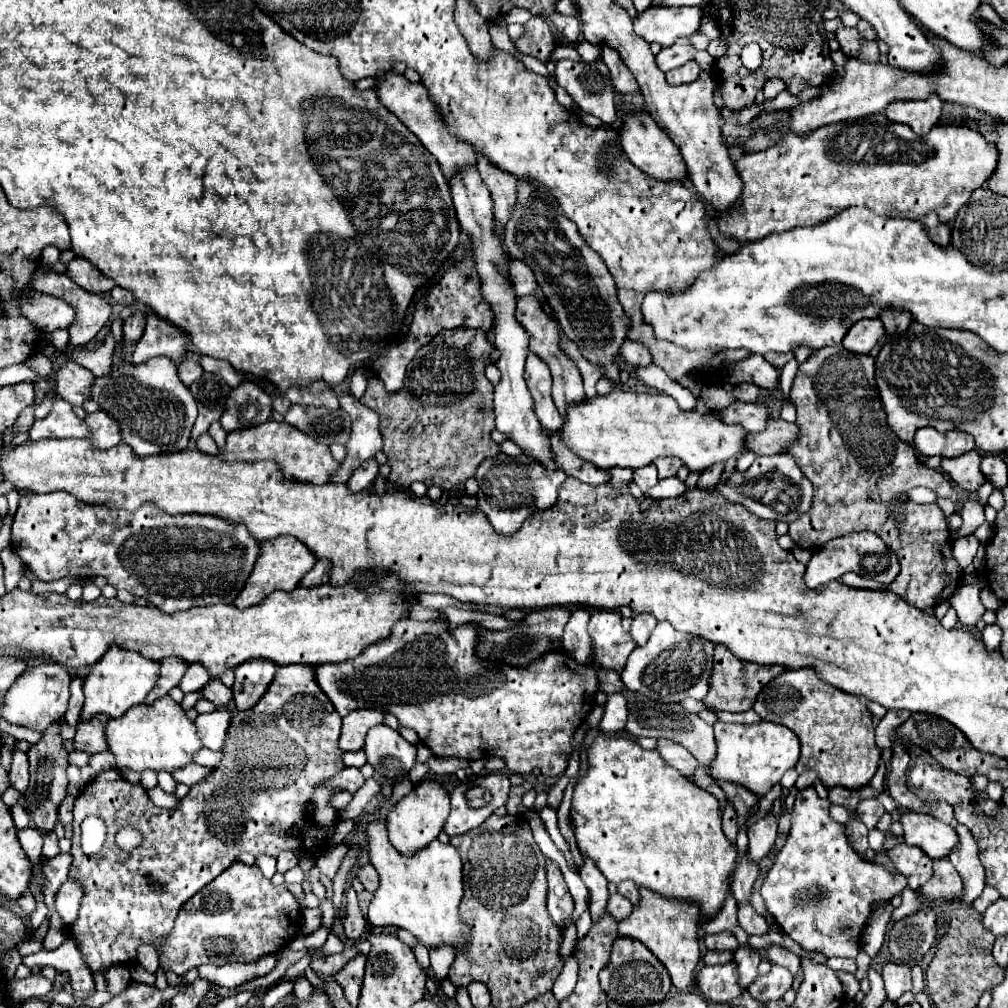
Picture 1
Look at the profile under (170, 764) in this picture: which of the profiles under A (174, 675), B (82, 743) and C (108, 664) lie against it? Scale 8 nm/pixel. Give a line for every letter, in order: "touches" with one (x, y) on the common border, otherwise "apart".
A: touches (154, 701)
B: touches (105, 736)
C: touches (127, 710)

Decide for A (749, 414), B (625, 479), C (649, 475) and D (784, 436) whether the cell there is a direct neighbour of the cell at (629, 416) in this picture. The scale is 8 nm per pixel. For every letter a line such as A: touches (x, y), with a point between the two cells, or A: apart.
A: touches (730, 424)
B: touches (621, 468)
C: touches (644, 465)
D: touches (745, 441)

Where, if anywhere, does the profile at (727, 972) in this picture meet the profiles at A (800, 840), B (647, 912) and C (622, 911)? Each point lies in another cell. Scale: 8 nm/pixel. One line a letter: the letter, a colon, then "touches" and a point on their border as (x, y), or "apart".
A: apart
B: touches (696, 975)
C: apart

